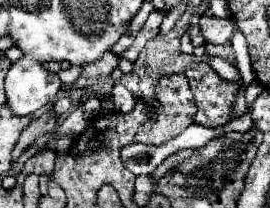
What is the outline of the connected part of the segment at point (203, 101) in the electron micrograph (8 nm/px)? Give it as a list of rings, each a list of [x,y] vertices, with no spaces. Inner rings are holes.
[[[203,62],[185,66],[185,76],[197,104],[197,114],[193,118],[195,124],[205,128],[219,128],[235,118],[233,104],[235,96],[243,88],[243,80],[223,80],[209,64]]]

